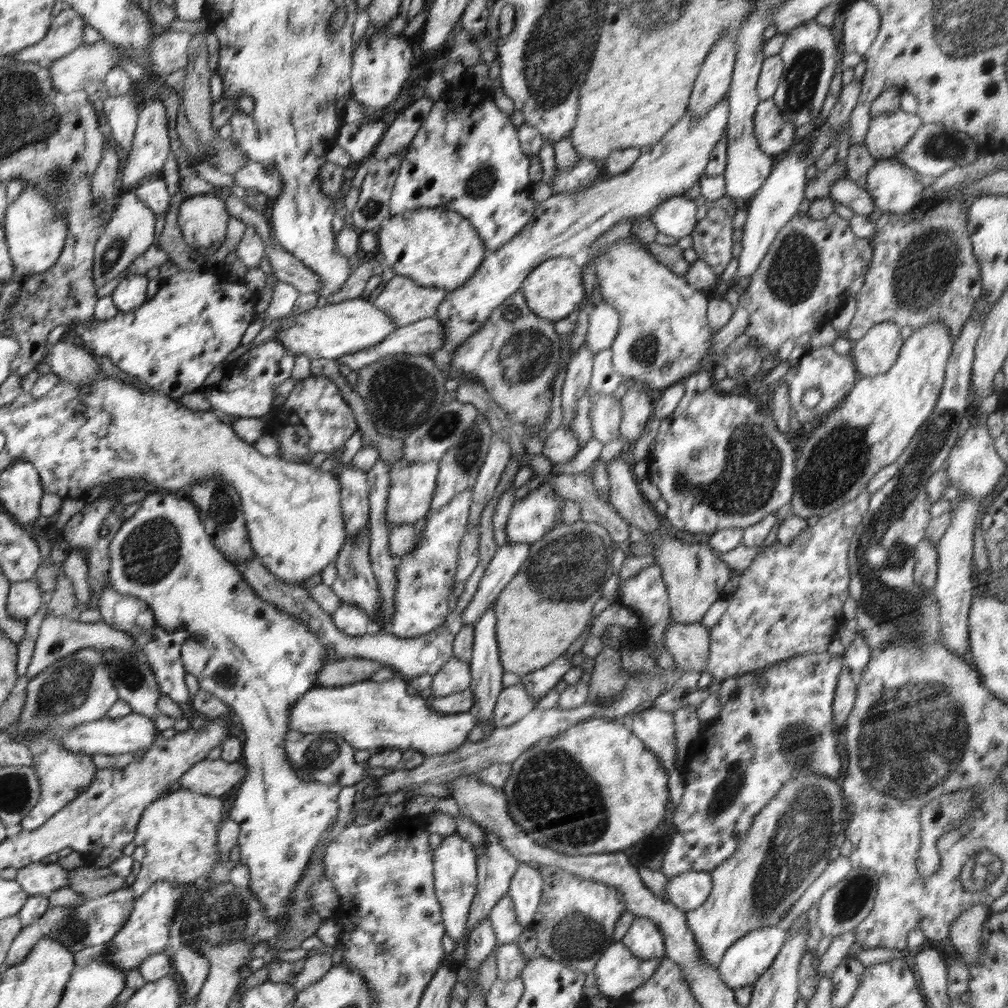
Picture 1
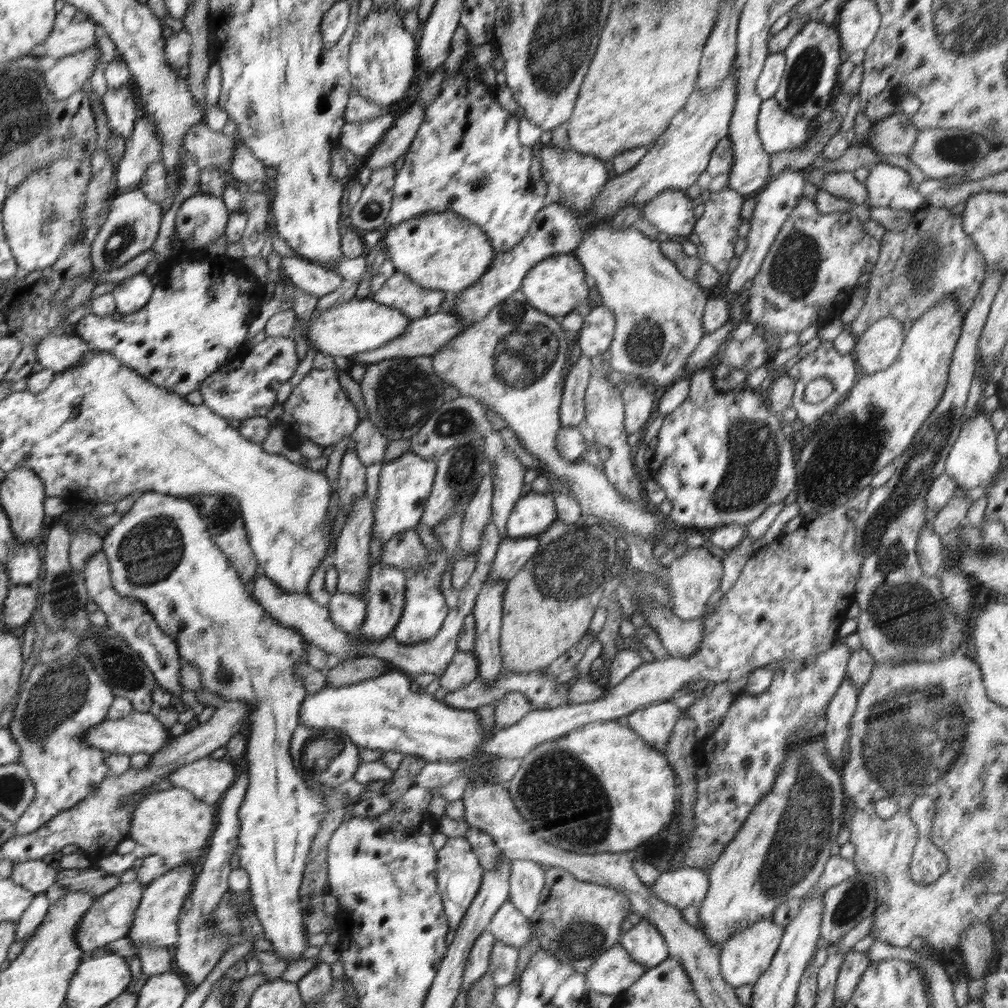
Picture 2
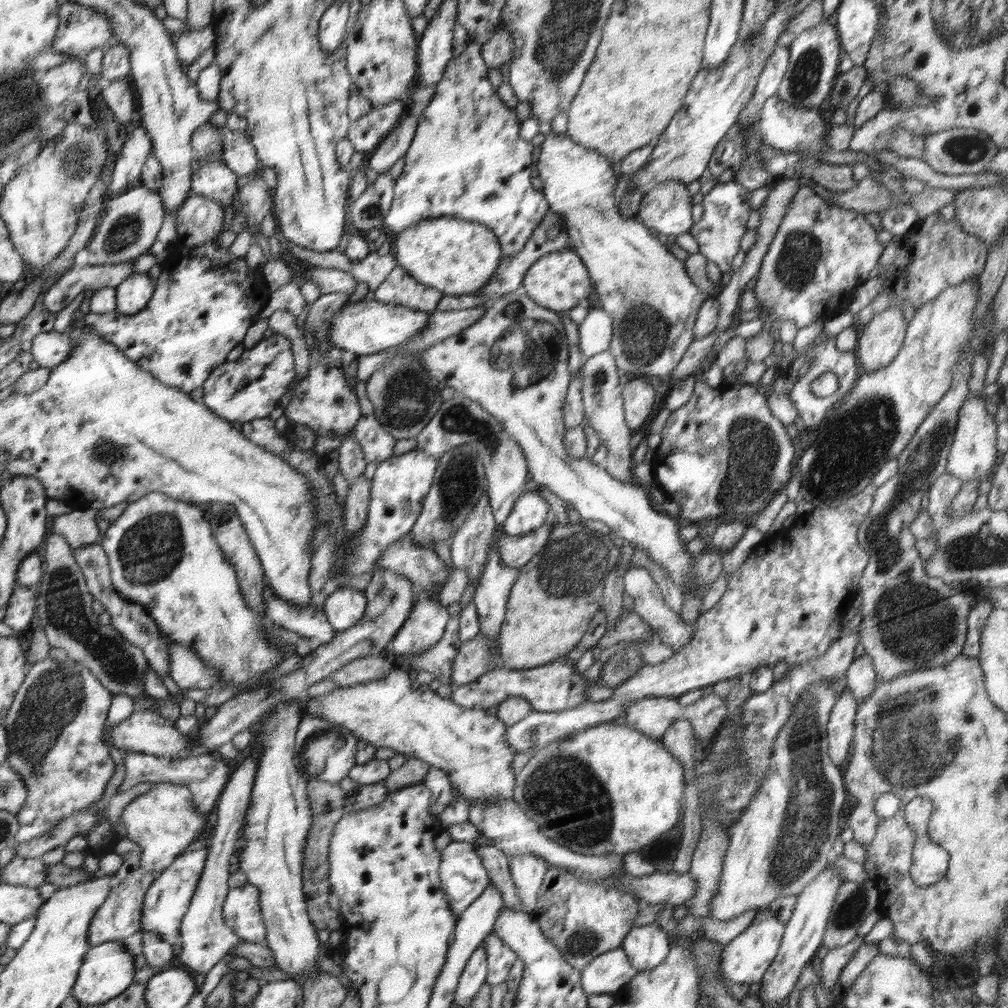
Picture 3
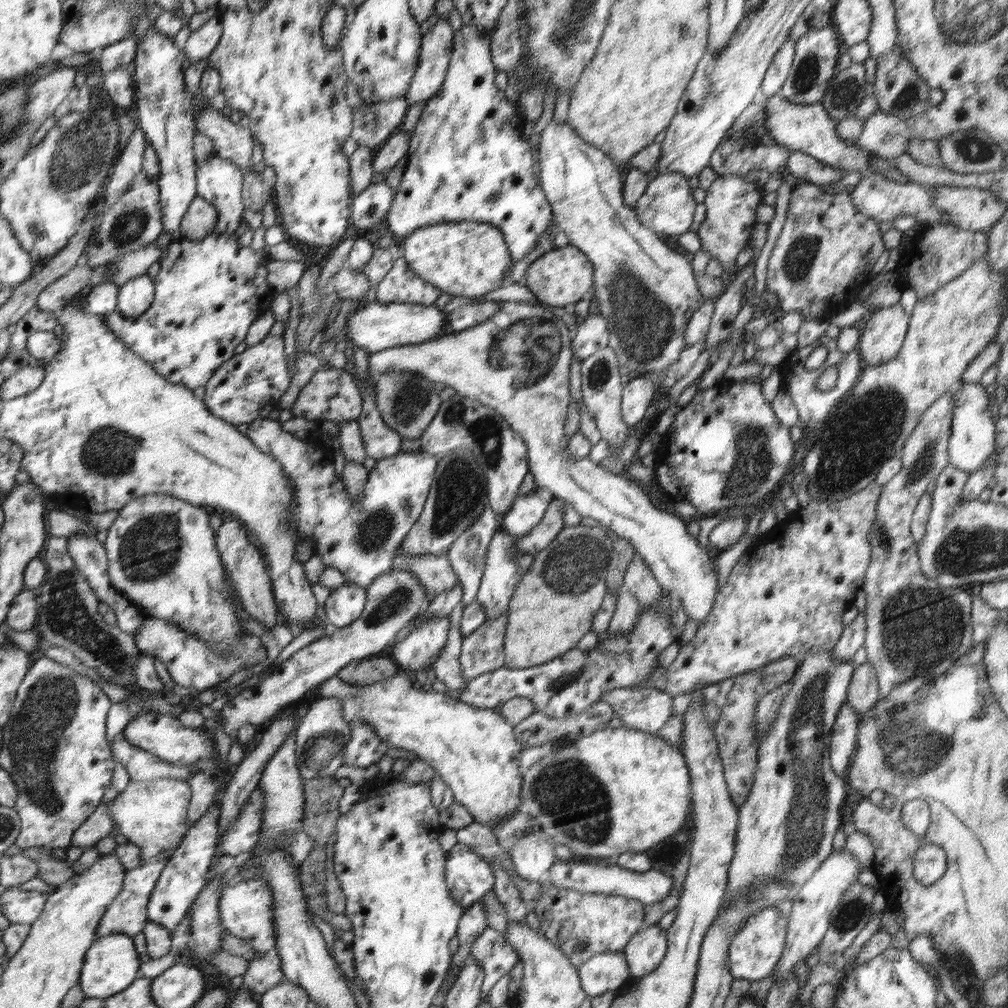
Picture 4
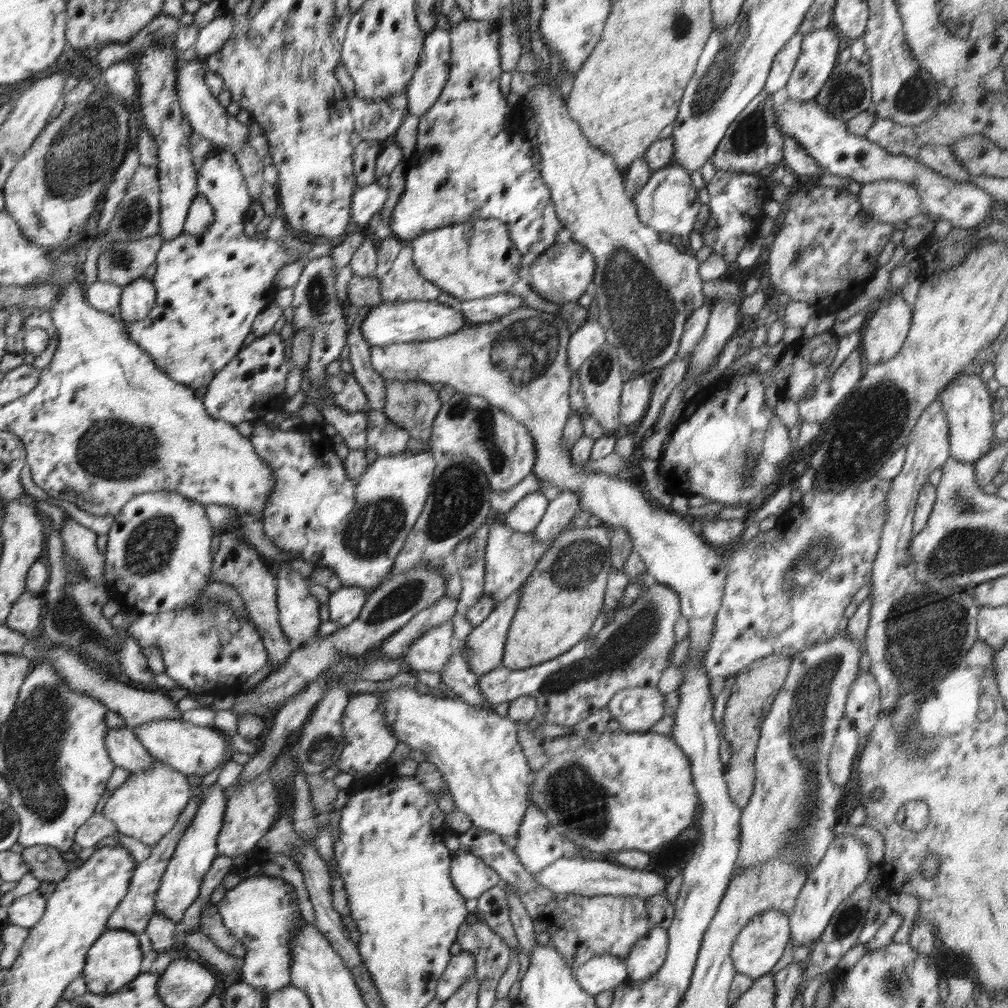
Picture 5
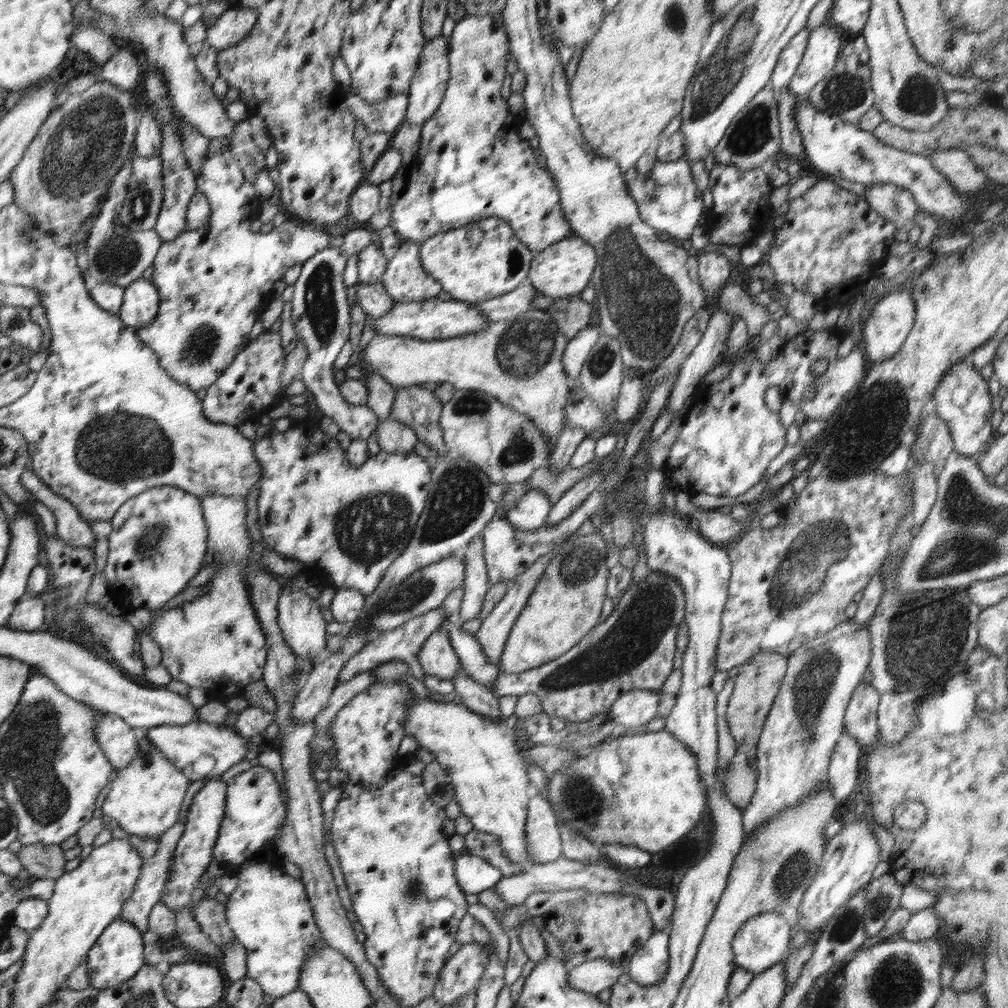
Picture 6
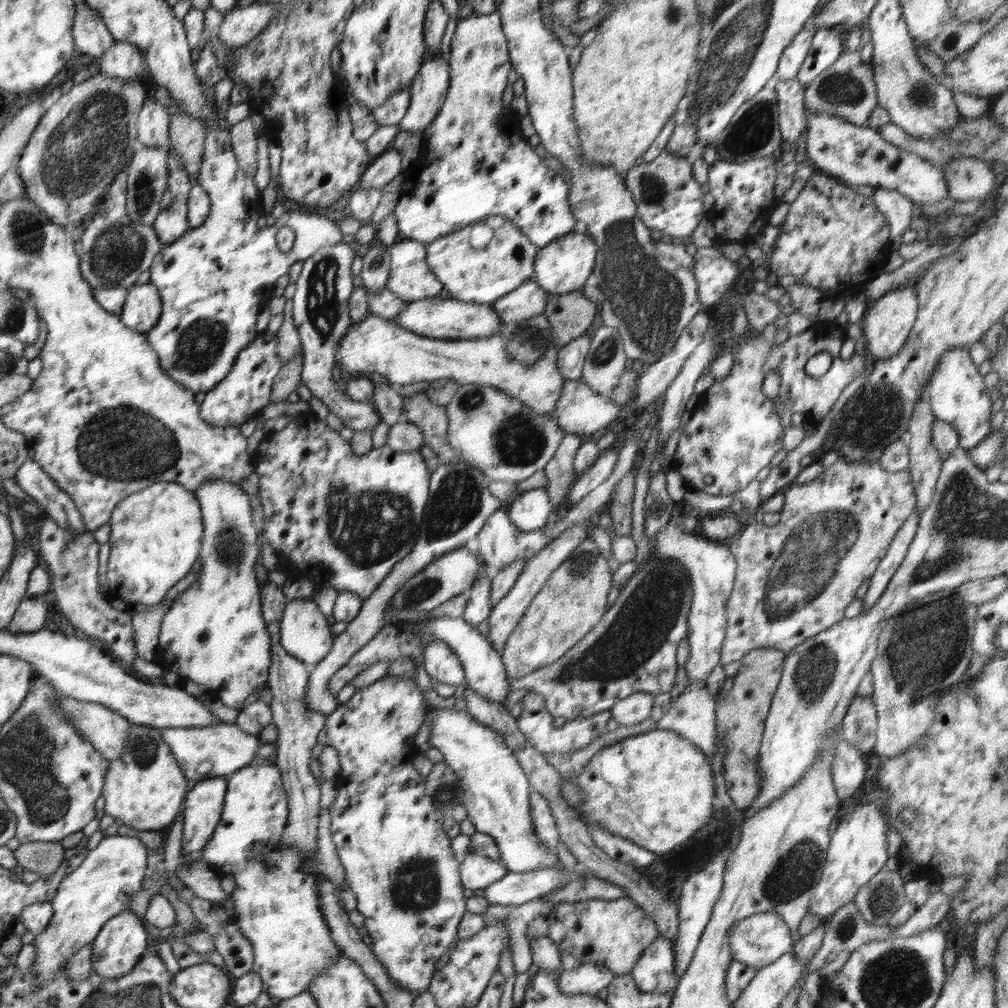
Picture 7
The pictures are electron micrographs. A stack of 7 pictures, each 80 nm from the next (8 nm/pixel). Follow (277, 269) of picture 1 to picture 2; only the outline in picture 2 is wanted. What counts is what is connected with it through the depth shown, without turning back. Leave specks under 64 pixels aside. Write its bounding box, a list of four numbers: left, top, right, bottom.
[280,255,344,297]

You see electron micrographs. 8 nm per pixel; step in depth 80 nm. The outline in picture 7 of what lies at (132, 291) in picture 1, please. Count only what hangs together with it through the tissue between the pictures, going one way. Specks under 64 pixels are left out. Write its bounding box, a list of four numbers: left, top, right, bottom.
[120,284,163,334]

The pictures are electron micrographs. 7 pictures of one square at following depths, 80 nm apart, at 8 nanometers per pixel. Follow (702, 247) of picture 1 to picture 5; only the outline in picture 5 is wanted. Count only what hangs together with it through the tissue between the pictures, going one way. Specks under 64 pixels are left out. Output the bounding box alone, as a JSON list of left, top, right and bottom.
[701,170,770,266]

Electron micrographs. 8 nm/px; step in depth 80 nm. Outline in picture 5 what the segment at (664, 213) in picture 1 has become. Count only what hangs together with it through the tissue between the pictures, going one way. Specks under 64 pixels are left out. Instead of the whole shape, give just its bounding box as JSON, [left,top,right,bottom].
[633,164,702,245]

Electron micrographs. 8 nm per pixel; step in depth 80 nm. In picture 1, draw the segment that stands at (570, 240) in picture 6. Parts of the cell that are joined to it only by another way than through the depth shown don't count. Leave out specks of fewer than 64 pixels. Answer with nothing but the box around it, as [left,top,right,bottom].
[521,255,586,322]

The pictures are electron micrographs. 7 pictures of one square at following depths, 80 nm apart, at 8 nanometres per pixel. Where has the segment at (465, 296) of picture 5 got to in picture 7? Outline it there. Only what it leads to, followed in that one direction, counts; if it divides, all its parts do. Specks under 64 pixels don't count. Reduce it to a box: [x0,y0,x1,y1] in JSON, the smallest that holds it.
[425,220,539,304]

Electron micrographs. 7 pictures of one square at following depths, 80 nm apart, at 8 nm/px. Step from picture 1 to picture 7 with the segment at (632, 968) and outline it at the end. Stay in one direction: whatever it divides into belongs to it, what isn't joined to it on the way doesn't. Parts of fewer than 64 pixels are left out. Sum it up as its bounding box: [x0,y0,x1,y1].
[559,964,616,995]

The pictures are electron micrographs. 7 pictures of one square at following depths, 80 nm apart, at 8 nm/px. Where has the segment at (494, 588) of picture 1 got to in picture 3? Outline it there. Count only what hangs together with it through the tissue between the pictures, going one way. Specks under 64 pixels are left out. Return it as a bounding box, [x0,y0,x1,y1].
[498,521,556,568]

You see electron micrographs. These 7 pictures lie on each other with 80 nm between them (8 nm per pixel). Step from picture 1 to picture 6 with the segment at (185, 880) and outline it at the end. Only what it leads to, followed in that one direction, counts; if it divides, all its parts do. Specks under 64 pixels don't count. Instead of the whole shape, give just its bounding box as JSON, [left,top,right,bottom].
[101,730,190,840]

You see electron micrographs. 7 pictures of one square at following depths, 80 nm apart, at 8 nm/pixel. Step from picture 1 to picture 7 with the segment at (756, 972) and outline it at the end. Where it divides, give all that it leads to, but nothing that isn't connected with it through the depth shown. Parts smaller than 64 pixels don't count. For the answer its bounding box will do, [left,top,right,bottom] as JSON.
[730,911,794,968]

